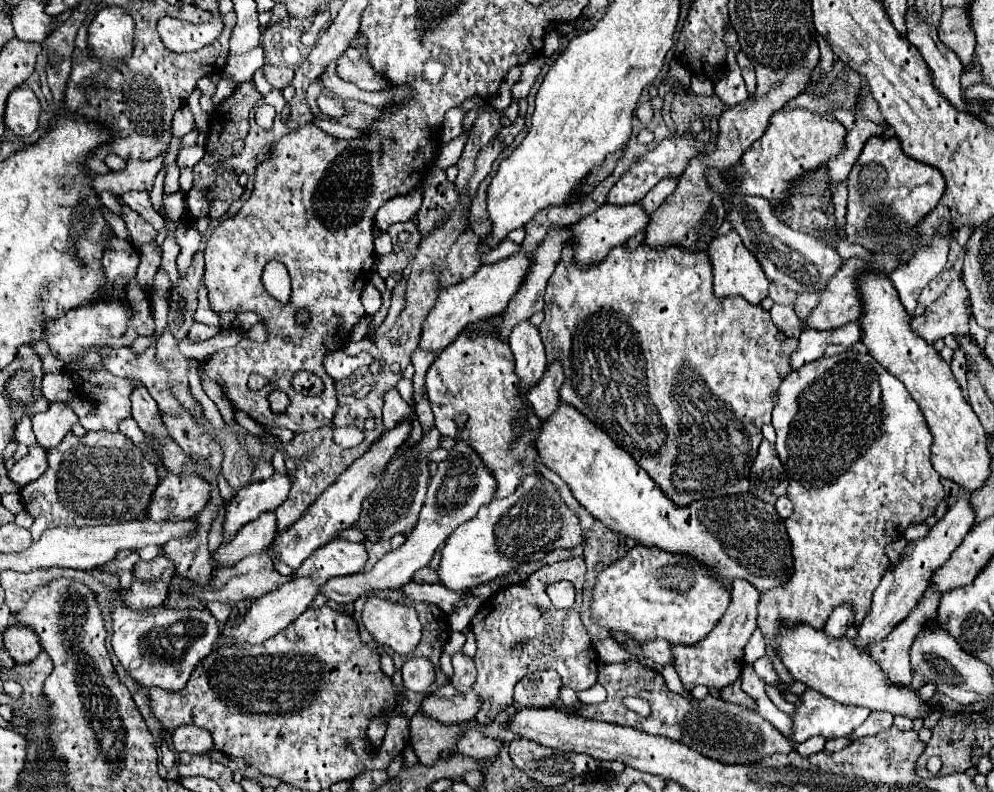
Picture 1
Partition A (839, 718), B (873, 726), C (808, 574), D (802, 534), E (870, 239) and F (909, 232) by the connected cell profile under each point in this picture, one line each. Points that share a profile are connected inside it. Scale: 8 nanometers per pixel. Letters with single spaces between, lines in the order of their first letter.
A
B
C D
E F

